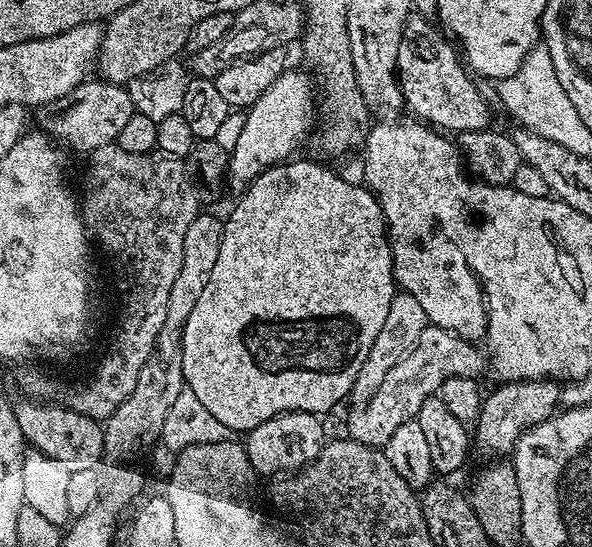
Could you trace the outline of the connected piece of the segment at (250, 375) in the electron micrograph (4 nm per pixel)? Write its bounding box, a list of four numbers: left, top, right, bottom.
[178,159,398,434]

